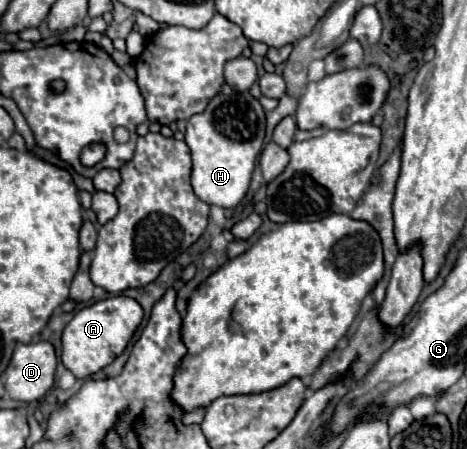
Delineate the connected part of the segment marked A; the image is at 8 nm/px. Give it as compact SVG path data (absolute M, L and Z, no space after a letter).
M112 296L82 308L62 332L62 364L76 378L90 378L124 352L144 318L142 306L128 296Z

